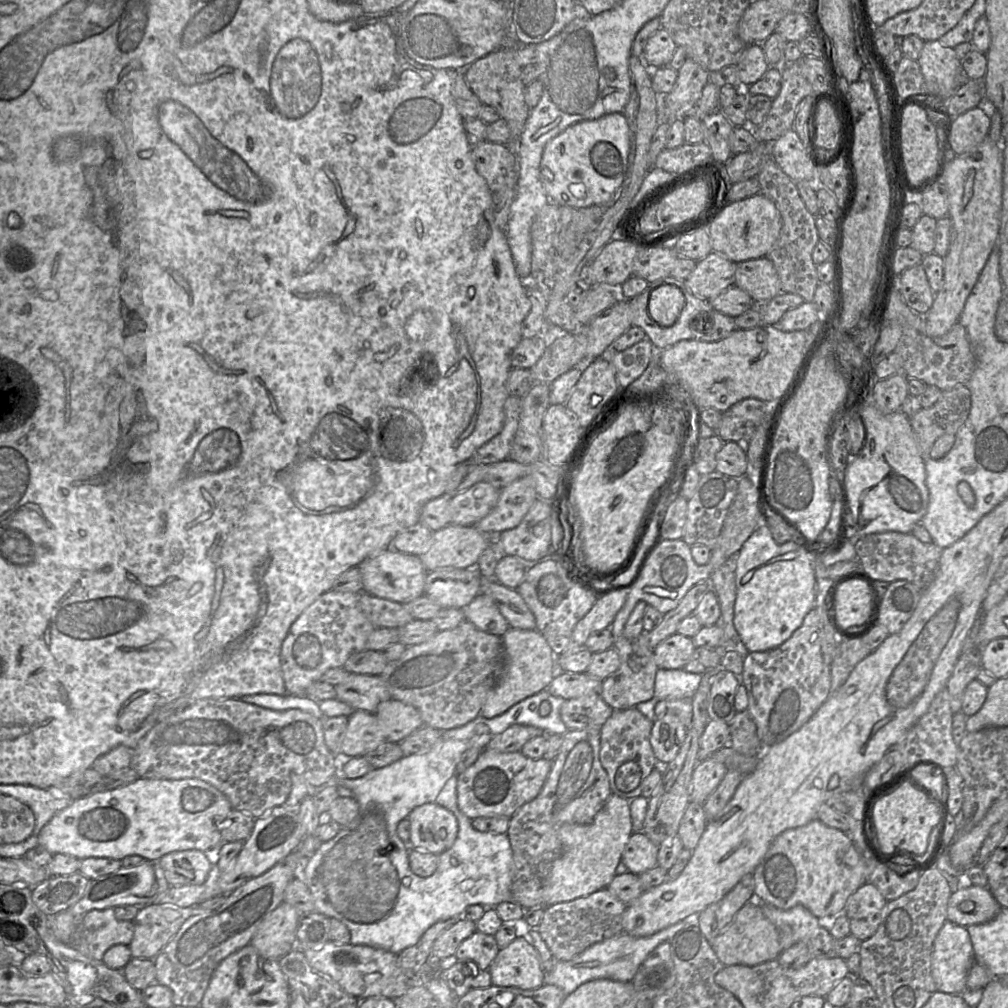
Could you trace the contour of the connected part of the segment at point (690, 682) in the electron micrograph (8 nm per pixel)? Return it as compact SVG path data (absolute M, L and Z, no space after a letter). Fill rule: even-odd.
M663 669L656 672L654 695L646 702L636 705L636 709L646 718L654 721L655 705L662 700L692 699L701 683L702 675L684 669Z

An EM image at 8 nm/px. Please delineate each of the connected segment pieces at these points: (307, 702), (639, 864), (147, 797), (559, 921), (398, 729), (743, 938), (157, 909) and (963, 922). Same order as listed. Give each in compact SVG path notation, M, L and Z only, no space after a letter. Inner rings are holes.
M289 693L284 695L253 694L241 696L239 699L243 700L245 703L254 704L274 711L299 709L317 718L324 718L318 702L306 696L296 696Z
M642 831L634 832L625 845L621 861L628 871L640 875L657 865L659 846Z
M141 777L127 785L73 800L42 828L38 842L39 846L53 855L68 854L79 860L88 857L122 860L126 856L138 855L145 861L158 862L171 852L193 849L205 852L220 846L223 843L220 828L232 809L230 801L222 792L201 779Z
M603 888L587 896L546 907L537 930L555 960L569 961L592 944L623 932L622 915L626 907L624 902Z
M392 698L381 702L375 715L388 742L399 743L424 726L421 714L414 706Z
M756 900L744 905L732 922L713 941L708 942L725 966L756 966L776 960L783 952L775 925L765 916L761 903Z
M169 905L140 907L133 920L134 935L128 946L132 958L153 960L180 929L186 912Z
M971 885L953 892L947 905L947 920L964 927L991 921L1002 907L986 887Z

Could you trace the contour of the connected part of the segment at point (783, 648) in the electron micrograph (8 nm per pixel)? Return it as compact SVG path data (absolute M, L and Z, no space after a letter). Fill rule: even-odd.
M813 608L802 625L780 646L745 656L741 683L747 690L747 710L756 724L762 748L780 743L799 730L830 696L830 666L823 659L822 639L822 621Z

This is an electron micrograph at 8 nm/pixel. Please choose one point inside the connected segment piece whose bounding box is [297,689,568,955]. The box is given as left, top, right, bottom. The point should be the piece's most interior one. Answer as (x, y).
(362, 877)

